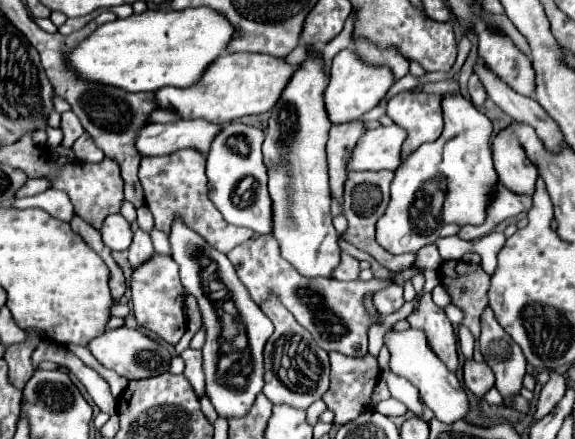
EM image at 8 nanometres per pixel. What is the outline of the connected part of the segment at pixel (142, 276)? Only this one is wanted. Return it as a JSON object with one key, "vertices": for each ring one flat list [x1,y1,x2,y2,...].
{"vertices":[[154,253,148,263,142,263,132,269,132,281,130,281,130,291,132,291,132,311,136,315,136,321,140,327,156,333,160,339,164,339,170,345,176,345,184,331,186,331,186,319,184,319,184,299,186,291,180,283,178,277,178,265,170,255]]}

